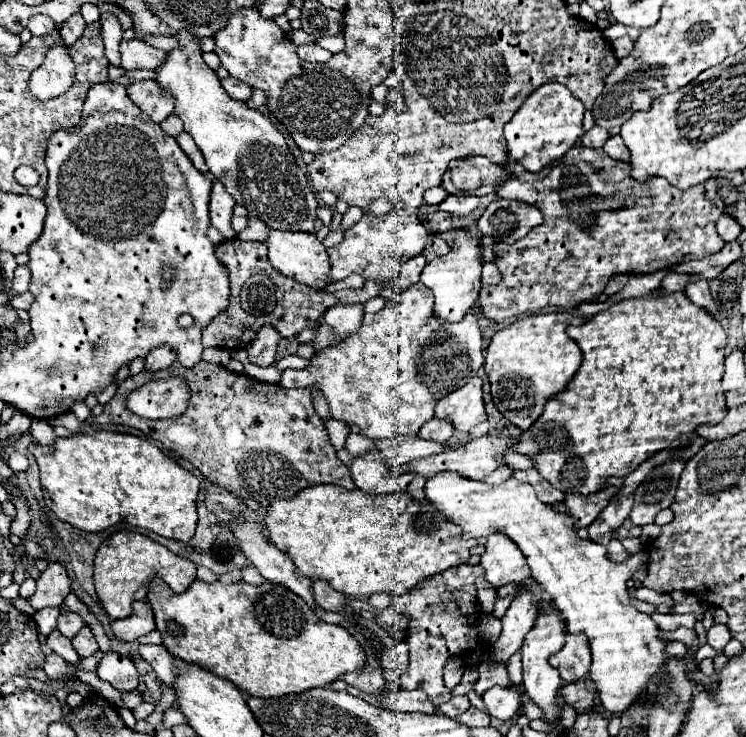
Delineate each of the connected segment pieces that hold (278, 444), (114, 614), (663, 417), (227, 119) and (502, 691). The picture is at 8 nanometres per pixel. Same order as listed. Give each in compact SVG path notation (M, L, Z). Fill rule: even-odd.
M177 361L169 368L152 373L142 371L130 375L120 383L112 401L104 405L102 415L80 421L72 411L48 421L50 425L62 425L70 433L80 433L86 427L122 423L144 431L148 437L164 443L172 453L188 459L198 467L212 483L228 489L240 499L252 497L262 507L274 499L288 499L304 487L334 483L346 489L356 489L350 477L350 467L344 465L328 439L324 421L312 407L312 395L308 389L284 389L278 383L262 383L248 375L230 373L226 367L200 361L194 367L183 367ZM176 375L188 379L192 399L188 409L178 419L148 421L138 417L126 407L128 393L152 379Z
M126 529L112 533L100 545L94 559L94 587L102 607L112 619L124 619L132 615L132 603L146 597L148 583L154 577L162 577L174 593L182 593L196 579L196 565L188 559L174 555L150 537Z
M664 293L660 297L634 297L634 299L622 299L622 301L614 301L606 311L596 313L594 317L590 317L588 321L584 321L582 325L570 325L568 327L568 337L572 337L580 349L582 349L582 365L576 371L576 375L572 377L572 381L568 383L568 387L564 389L562 395L556 395L554 399L550 399L544 407L544 413L540 415L540 419L522 433L520 443L518 443L518 453L530 455L536 461L536 469L540 471L540 475L544 479L548 479L552 483L552 487L564 491L564 493L592 493L598 491L600 487L606 485L608 477L624 477L630 471L634 471L634 467L638 467L644 459L650 459L654 455L654 451L662 451L668 449L670 443L674 439L678 439L684 433L694 431L698 425L702 423L710 423L716 425L720 423L720 419L724 419L726 415L726 399L724 399L724 391L722 391L722 373L724 373L724 357L726 357L726 331L722 329L722 325L704 309L694 305L688 295L682 293Z
M180 31L176 35L180 41L180 51L172 51L166 57L166 63L156 69L156 81L160 87L168 89L176 97L176 107L174 115L178 115L184 123L184 131L188 131L198 149L202 151L208 171L220 179L226 187L226 191L236 199L238 205L244 205L248 209L248 217L256 217L264 221L272 229L282 229L282 231L316 231L316 207L318 207L318 197L308 185L306 175L302 169L296 165L292 151L288 149L284 135L270 123L268 117L264 117L258 109L246 107L242 101L234 101L228 97L224 87L220 85L216 73L202 61L202 51L200 43L192 41L192 37L186 31Z
M518 685L516 689L508 689L508 687L490 687L482 699L484 699L484 705L490 713L490 717L496 717L496 719L510 719L516 715L516 711L520 709L520 693L524 691L522 685Z

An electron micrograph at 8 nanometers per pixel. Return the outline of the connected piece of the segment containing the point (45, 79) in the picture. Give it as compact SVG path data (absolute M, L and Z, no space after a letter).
M54 45L46 53L44 63L32 71L28 89L38 101L48 101L64 95L72 85L72 81L74 81L74 61L64 46Z

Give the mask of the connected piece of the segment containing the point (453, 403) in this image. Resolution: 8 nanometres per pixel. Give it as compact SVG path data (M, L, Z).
M474 375L464 387L444 395L436 403L436 417L448 419L460 431L470 431L476 423L486 419L482 399L482 379Z

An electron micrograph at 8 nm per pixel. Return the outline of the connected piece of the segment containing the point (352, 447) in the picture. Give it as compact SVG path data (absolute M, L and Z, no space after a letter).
M350 433L348 435L348 439L346 439L346 449L356 457L356 455L360 455L360 453L364 453L364 451L368 451L368 449L372 449L374 447L374 443L370 441L370 439L364 439L362 435L358 435L358 433Z

